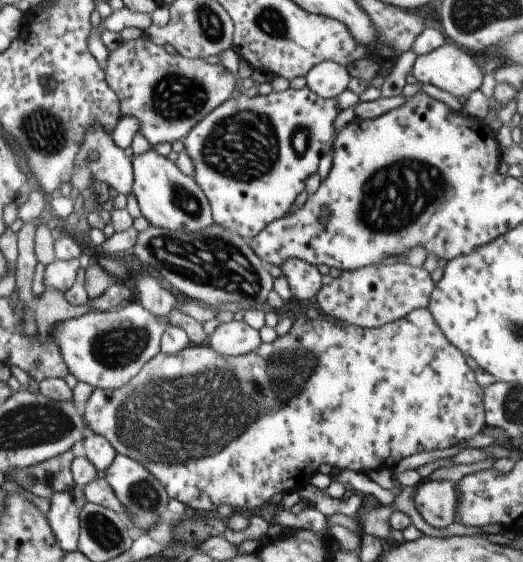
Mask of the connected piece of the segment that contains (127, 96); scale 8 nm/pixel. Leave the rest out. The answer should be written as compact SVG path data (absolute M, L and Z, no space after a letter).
M145 34L129 42L122 40L108 54L104 78L117 96L119 119L133 116L139 122L139 134L145 136L151 147L183 140L193 126L238 87L234 72L227 71L222 63L209 64L203 59L173 56Z

